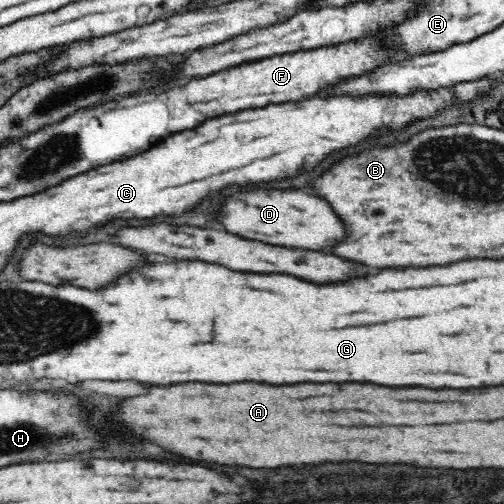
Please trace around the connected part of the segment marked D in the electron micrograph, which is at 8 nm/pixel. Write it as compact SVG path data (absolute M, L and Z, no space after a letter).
M290 190L236 192L224 204L220 222L226 226L228 232L242 238L256 238L266 244L302 250L330 250L346 236L342 220L338 220L326 200Z

